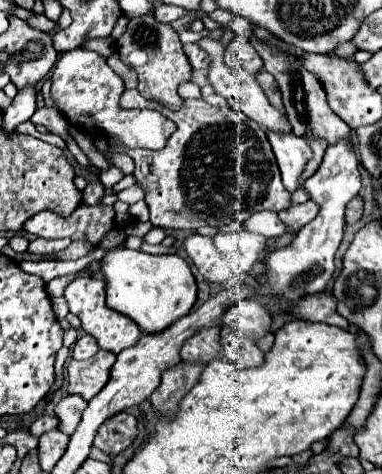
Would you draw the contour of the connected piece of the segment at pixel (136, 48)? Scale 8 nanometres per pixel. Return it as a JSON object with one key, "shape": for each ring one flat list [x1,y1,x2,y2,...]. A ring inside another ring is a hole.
{"shape":[[143,16,143,18,133,18,129,20,129,26,125,30,125,34,115,42,117,54,121,56,121,60,135,68,139,74,139,94,143,94,143,98,159,102,165,108,181,108,183,106,183,98,179,96,177,88,183,82,191,80,191,64,189,58,183,52,181,40,179,36,175,36,173,28,169,24,159,24,155,22,153,16]]}

